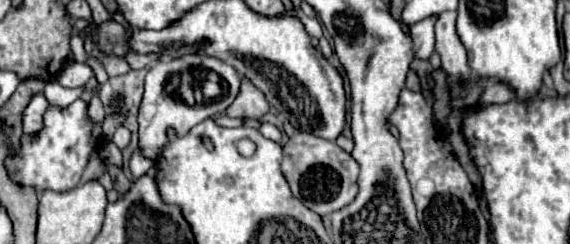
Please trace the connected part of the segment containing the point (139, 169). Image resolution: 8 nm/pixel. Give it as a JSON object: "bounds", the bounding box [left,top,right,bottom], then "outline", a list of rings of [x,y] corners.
{"bounds":[131,153,153,179],"outline":[[[133,153],[133,157],[131,157],[131,173],[133,173],[135,179],[141,177],[141,175],[145,175],[151,165],[153,165],[153,161],[149,161],[149,159],[139,159],[139,155]]]}

